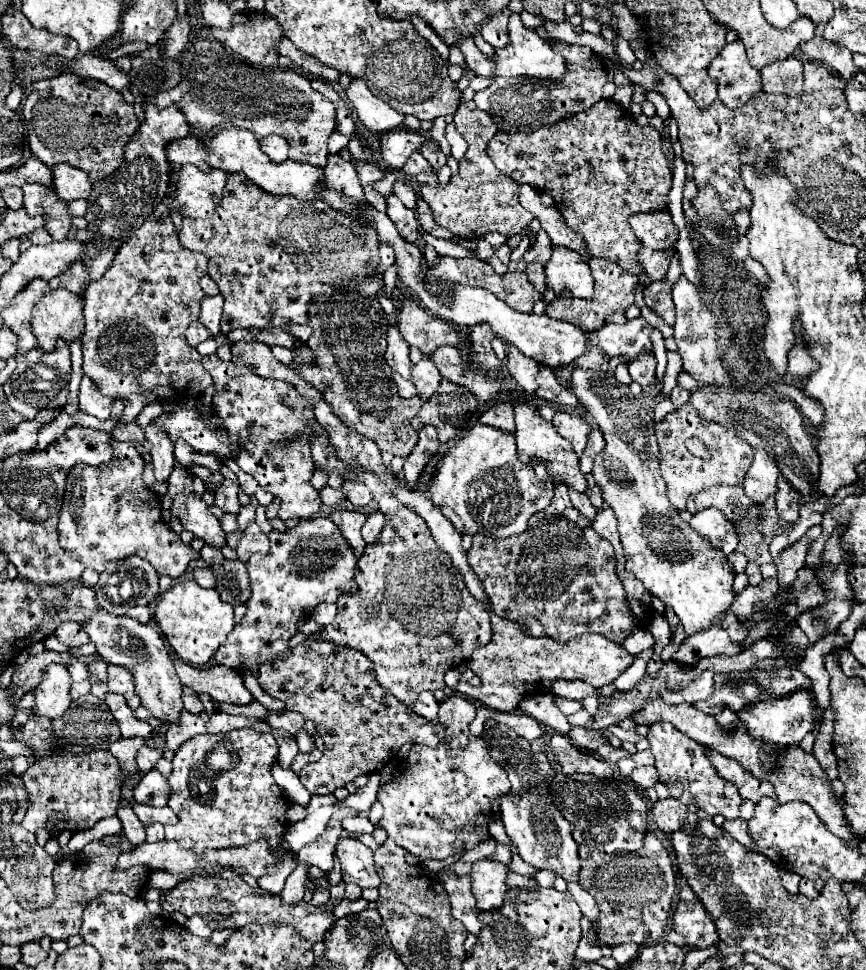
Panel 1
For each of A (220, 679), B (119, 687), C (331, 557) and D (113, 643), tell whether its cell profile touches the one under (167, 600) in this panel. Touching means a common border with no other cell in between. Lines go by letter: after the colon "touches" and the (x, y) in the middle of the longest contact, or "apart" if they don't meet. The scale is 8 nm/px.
A: touches (190, 663)
B: apart
C: touches (222, 643)
D: touches (163, 638)

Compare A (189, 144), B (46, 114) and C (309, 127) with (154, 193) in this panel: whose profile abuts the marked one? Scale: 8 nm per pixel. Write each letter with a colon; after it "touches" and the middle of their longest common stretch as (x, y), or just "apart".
A: touches (169, 144)
B: touches (122, 157)
C: touches (171, 105)

